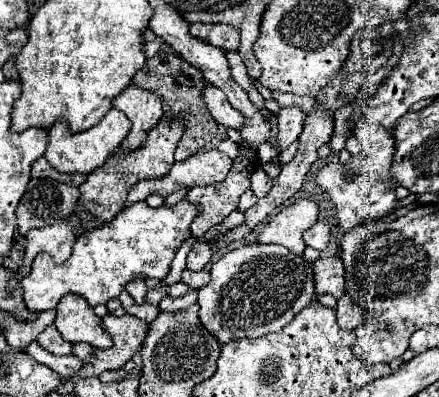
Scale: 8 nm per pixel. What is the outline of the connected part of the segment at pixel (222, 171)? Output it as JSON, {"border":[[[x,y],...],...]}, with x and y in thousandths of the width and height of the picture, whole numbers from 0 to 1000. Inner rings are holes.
{"border":[[[494,375],[435,390],[435,401],[394,411],[385,441],[376,441],[371,451],[330,451],[330,456],[312,461],[289,496],[289,516],[308,511],[308,506],[330,506],[330,496],[344,486],[362,486],[362,491],[380,496],[417,471],[435,476],[449,466],[503,461],[522,436],[526,411],[531,406]]]}

